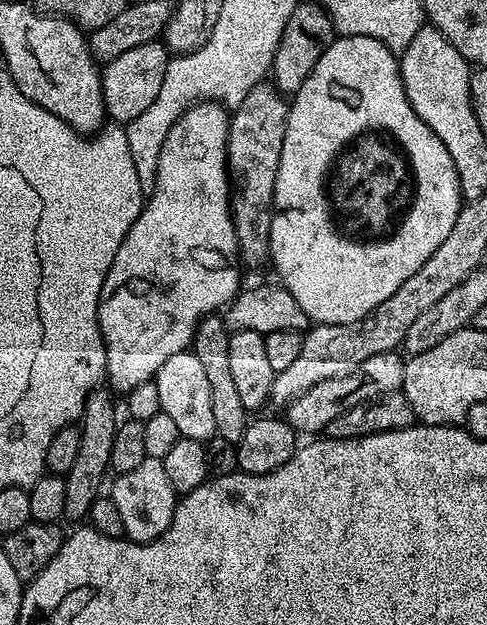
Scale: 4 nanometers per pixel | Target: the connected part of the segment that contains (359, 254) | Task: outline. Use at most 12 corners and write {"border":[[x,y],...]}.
{"border":[[344,34],[290,99],[270,265],[371,314],[465,199],[396,51]]}

